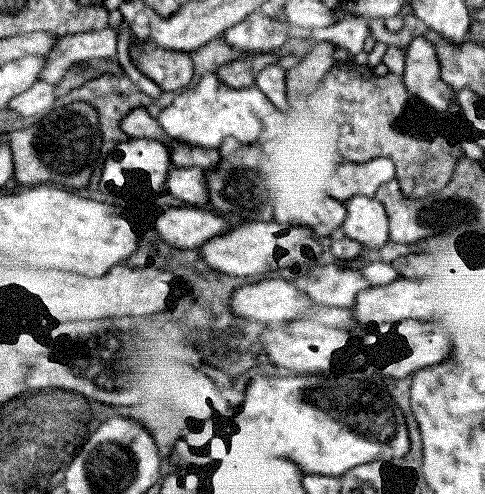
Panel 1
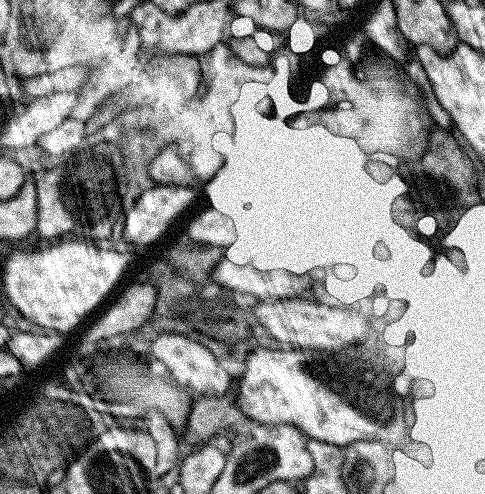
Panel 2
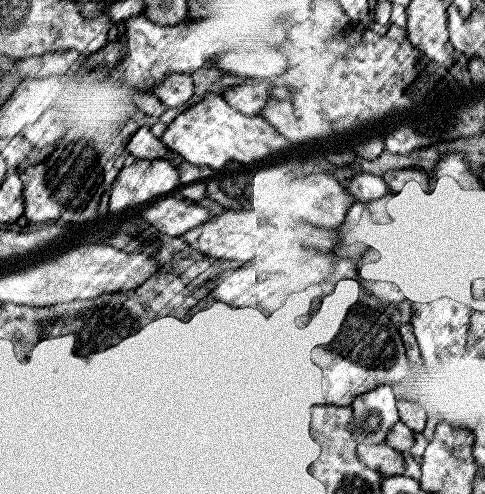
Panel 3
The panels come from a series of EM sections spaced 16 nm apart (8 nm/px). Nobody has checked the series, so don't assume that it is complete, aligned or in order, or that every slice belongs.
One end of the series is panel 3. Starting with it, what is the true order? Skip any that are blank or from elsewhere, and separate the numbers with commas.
3, 2, 1

